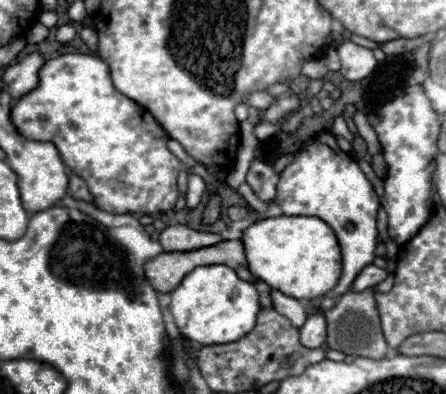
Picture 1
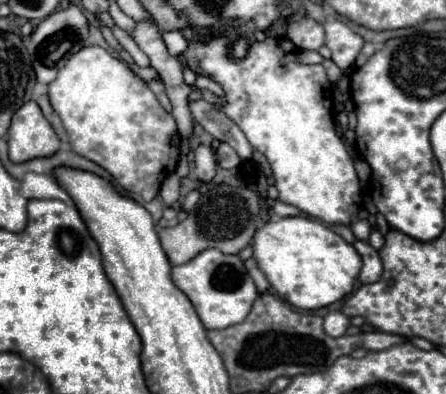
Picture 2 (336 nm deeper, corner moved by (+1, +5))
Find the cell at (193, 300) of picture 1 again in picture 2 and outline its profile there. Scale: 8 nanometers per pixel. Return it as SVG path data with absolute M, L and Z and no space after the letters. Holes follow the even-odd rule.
M207 248L195 256L195 260L175 266L171 270L171 276L175 286L191 300L207 330L221 330L241 324L257 298L257 288L239 256L229 256L215 248Z

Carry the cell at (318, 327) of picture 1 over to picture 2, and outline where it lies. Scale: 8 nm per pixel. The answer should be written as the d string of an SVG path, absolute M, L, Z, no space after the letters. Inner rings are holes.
M329 312L323 320L323 328L329 336L343 336L349 326L349 318L343 316L343 312Z

